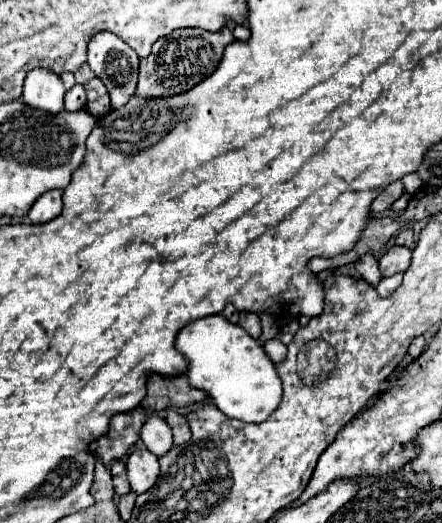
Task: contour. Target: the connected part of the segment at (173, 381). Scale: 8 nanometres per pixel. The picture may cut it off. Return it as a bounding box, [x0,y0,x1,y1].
[141,375,207,411]

